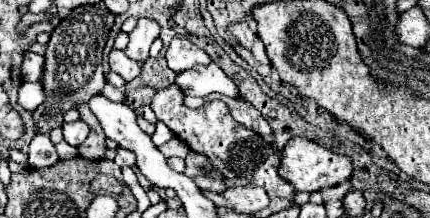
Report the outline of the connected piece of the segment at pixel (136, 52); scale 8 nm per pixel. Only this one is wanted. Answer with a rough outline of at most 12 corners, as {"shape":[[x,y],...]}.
{"shape":[[138,19],[124,49],[144,63],[152,41],[160,35],[156,19]]}

